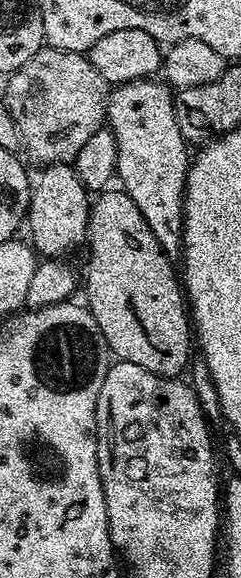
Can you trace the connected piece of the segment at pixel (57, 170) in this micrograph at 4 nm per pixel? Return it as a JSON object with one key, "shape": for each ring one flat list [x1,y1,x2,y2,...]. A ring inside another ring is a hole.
{"shape":[[50,164,41,170,30,191,30,207,28,210,28,229,30,225,31,246,43,258,62,259,78,244,85,242,90,228,91,194,86,185,78,177,73,164]]}

